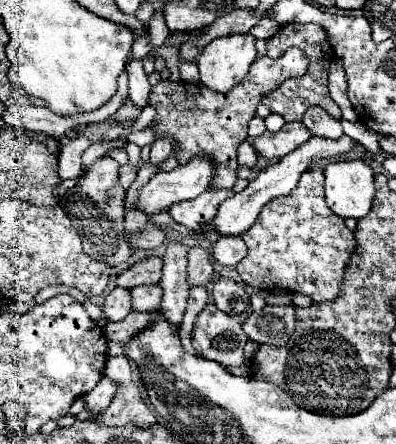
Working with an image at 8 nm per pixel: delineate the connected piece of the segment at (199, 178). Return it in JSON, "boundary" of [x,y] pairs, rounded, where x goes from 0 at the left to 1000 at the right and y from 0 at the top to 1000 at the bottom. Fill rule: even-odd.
{"boundary":[[[515,349],[480,354],[470,367],[455,367],[444,381],[389,394],[389,399],[379,403],[379,412],[354,426],[354,439],[348,439],[348,457],[343,457],[343,462],[348,462],[369,484],[419,475],[434,457],[470,453],[470,448],[490,448],[490,444],[500,444],[505,435],[525,430],[525,426],[535,421],[540,394],[545,394],[545,372],[540,372],[525,354],[515,354]]]}

